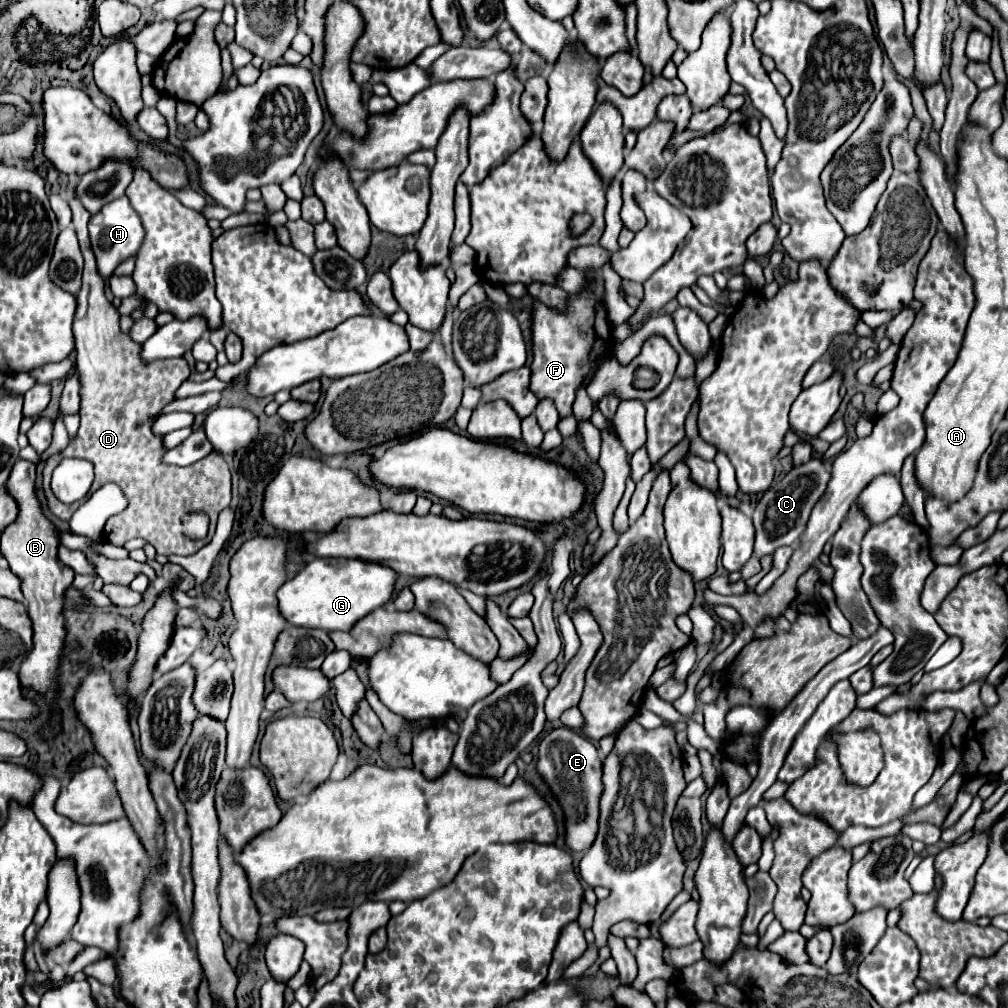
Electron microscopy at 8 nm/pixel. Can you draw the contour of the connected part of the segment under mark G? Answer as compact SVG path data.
M334 557L312 559L300 569L300 573L296 573L292 579L286 579L278 587L278 611L288 623L296 627L348 631L364 615L390 601L394 583L396 573L388 571L386 567L380 567L378 563Z

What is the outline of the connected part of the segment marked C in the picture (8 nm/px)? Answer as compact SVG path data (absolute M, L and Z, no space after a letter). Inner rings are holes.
M810 459L808 463L802 463L798 467L792 467L778 483L774 483L758 501L752 521L756 527L756 545L754 555L762 557L768 553L774 553L782 545L794 545L798 537L804 533L808 517L814 509L814 505L820 501L820 497L826 491L826 485L830 481L830 471L820 459Z

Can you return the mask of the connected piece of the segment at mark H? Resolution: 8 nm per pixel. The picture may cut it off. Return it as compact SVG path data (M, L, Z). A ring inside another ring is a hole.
M120 197L116 201L106 203L96 215L90 217L88 229L90 229L92 249L94 249L94 255L96 255L96 261L98 261L98 271L106 279L114 273L114 269L120 261L136 255L136 251L142 243L142 237L144 237L144 227L140 223L140 217L136 215L136 211L132 211L132 205L128 203L128 197Z

